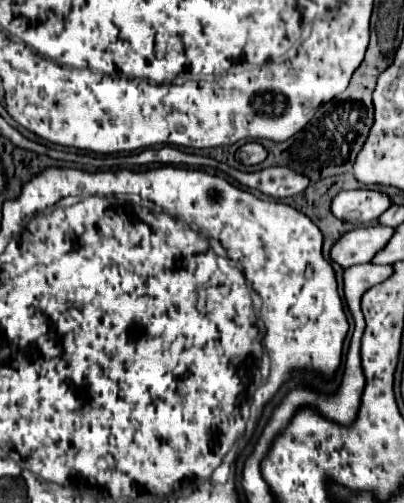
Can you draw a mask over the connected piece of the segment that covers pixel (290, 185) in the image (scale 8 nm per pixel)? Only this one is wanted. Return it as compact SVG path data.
M222 165L222 171L228 173L230 177L234 177L238 183L242 183L250 189L258 189L264 195L270 195L276 199L292 197L292 195L304 191L310 183L310 179L306 175L300 175L300 173L292 171L290 167L268 167L262 171L254 171L254 173L244 173L244 171Z

